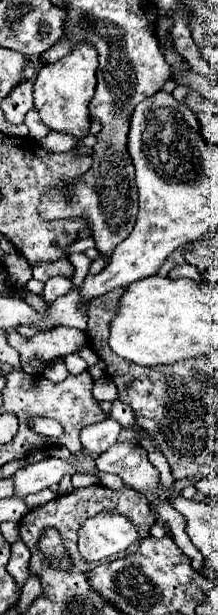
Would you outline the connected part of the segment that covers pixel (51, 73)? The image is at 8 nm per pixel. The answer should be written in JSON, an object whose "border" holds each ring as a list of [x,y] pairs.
{"border":[[[88,42],[74,44],[70,54],[66,54],[58,62],[42,66],[34,80],[34,108],[40,112],[40,118],[42,122],[46,122],[46,126],[50,126],[56,132],[74,134],[78,138],[86,136],[90,126],[88,102],[94,96],[96,88],[96,68],[98,52]]]}

